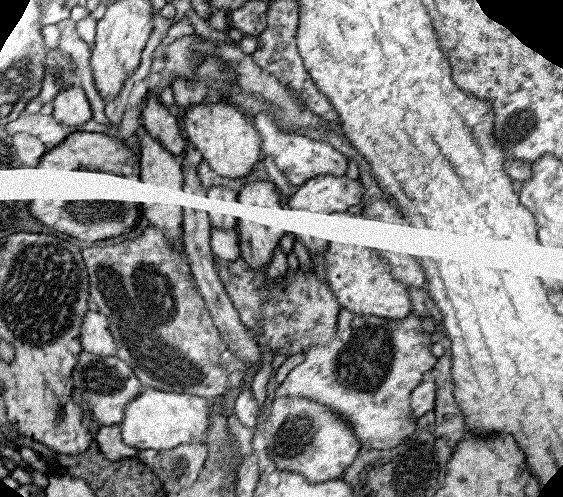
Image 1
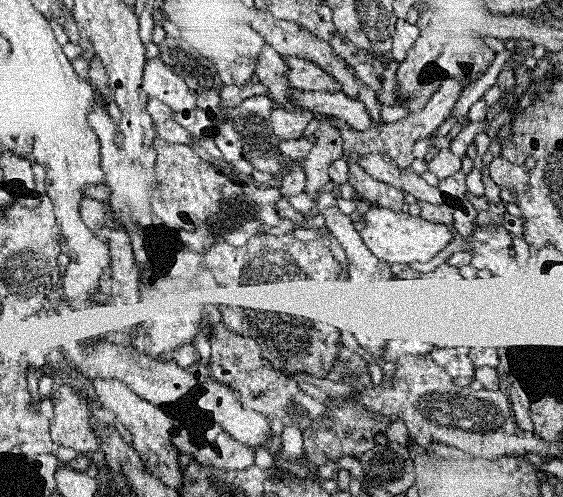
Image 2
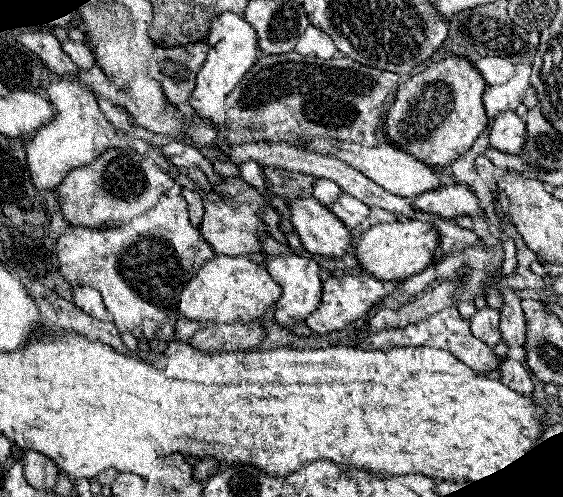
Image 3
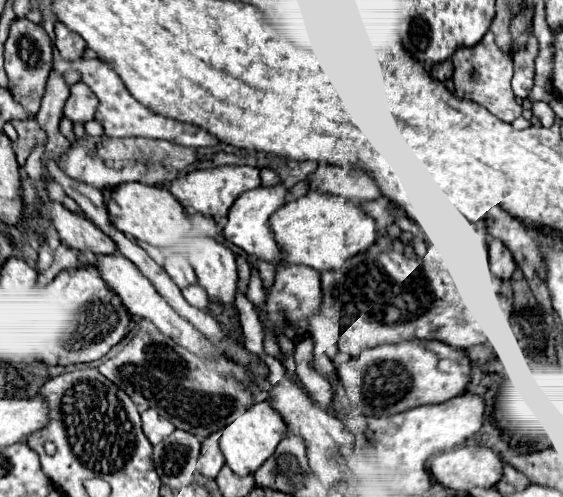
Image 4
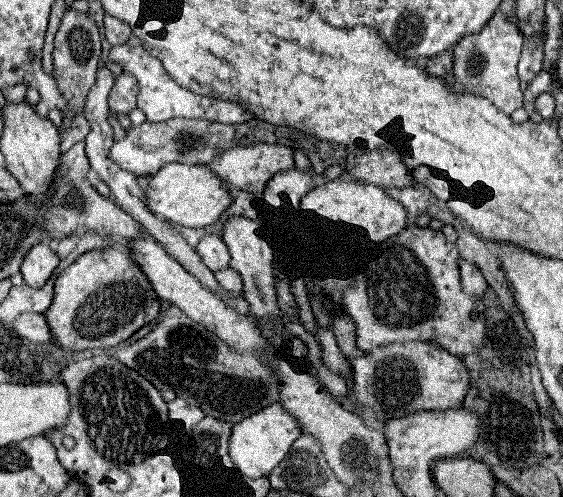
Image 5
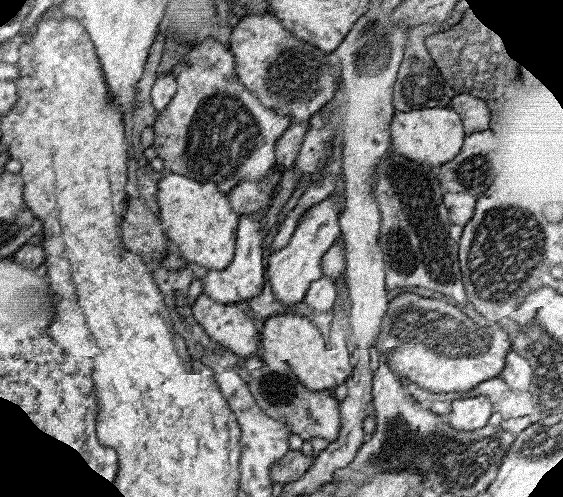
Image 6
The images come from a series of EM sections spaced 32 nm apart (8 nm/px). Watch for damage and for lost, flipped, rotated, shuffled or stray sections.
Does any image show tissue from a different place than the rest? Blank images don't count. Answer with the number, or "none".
2

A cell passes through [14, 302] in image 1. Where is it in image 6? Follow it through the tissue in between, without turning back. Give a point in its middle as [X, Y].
[508, 246]

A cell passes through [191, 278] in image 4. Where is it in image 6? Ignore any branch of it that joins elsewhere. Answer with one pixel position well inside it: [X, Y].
[321, 294]

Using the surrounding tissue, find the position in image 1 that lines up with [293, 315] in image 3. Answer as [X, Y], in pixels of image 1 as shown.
[344, 190]

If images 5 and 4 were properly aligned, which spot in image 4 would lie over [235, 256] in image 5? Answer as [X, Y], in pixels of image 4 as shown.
[202, 277]

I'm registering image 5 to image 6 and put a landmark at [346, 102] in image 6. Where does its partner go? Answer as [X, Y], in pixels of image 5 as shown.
[339, 404]

